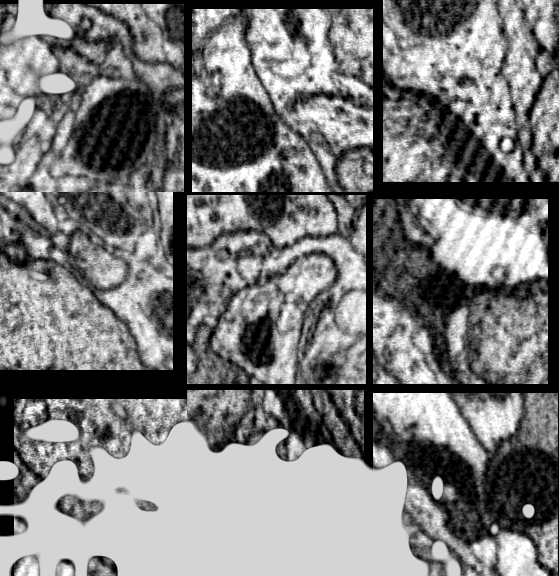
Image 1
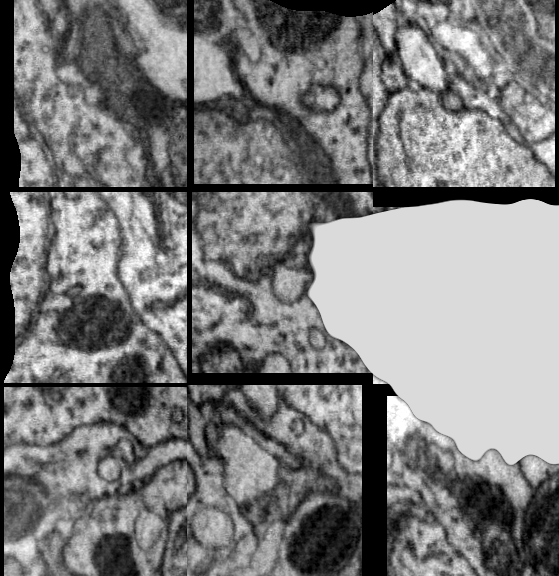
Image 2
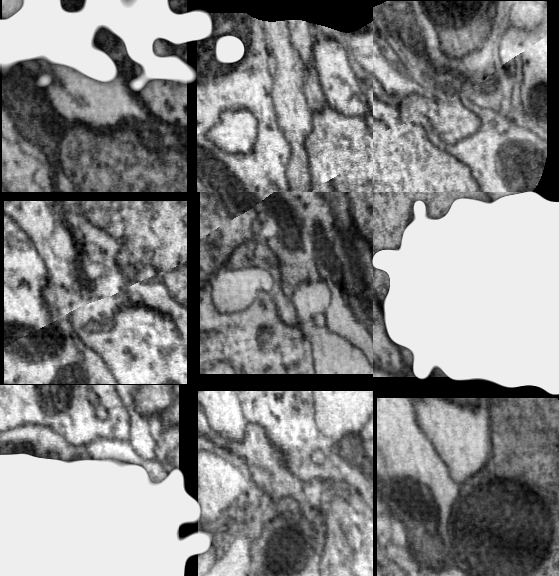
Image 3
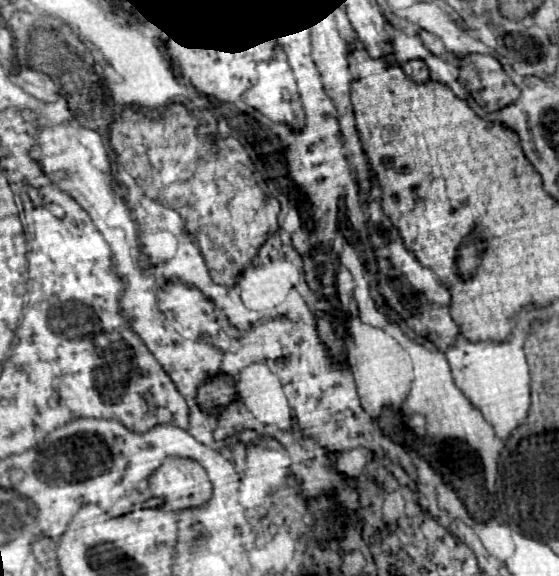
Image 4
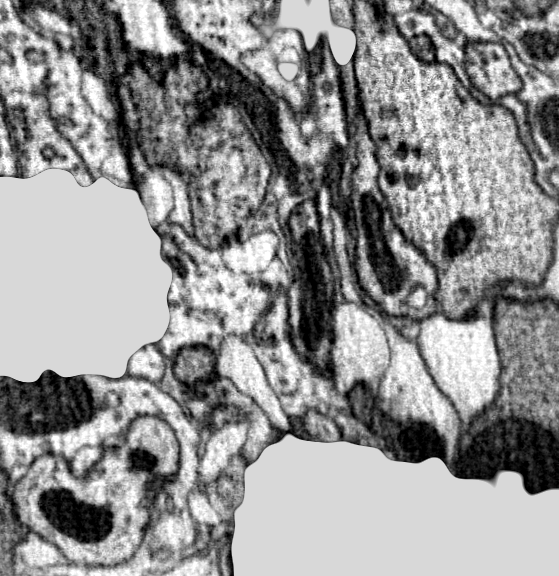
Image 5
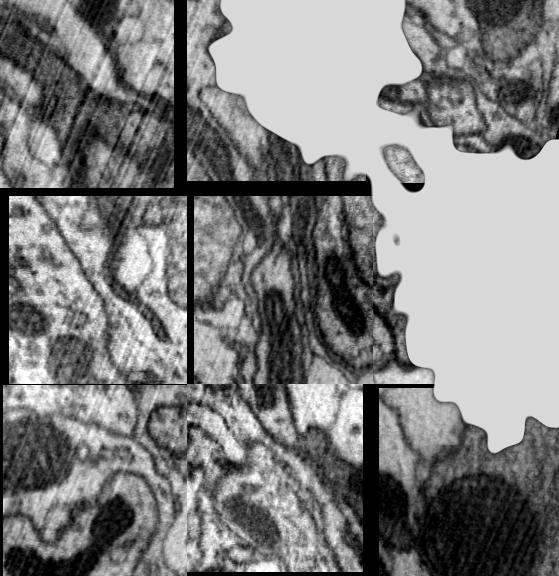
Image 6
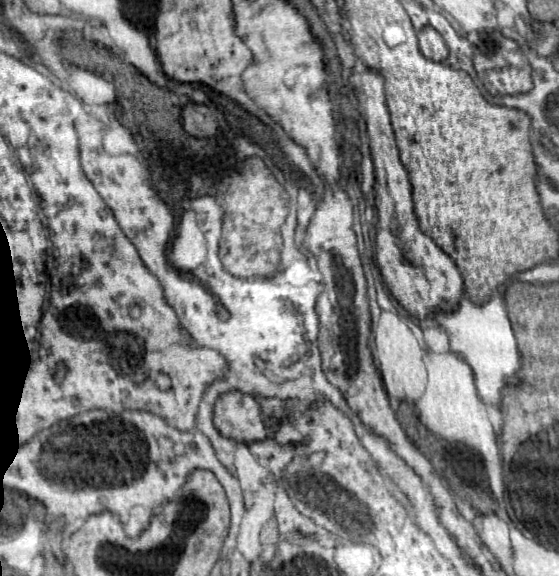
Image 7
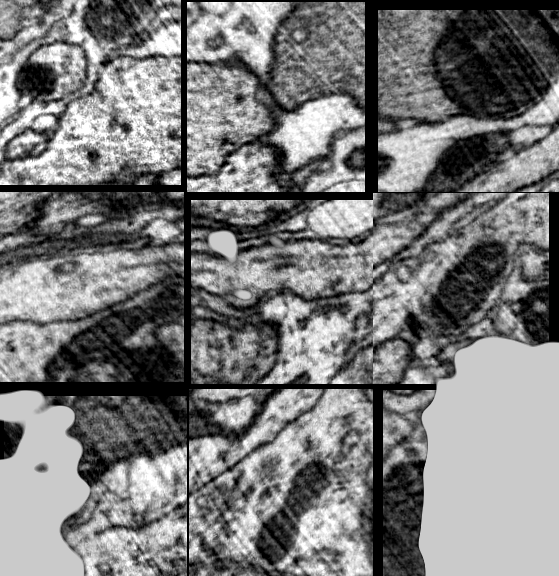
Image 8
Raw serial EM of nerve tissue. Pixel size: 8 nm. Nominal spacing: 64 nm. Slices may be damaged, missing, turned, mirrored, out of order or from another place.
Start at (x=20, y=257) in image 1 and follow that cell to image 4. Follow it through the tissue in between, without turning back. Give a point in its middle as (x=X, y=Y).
(x=417, y=71)

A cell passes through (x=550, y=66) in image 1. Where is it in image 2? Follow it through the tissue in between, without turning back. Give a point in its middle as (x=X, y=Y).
(x=395, y=80)

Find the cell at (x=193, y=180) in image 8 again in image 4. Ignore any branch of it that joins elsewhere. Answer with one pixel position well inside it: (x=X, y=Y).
(x=409, y=286)

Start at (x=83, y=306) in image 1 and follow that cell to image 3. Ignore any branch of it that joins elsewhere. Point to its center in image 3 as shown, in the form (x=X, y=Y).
(x=394, y=197)

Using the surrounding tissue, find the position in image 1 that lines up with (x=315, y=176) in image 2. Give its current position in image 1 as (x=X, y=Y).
(x=461, y=150)

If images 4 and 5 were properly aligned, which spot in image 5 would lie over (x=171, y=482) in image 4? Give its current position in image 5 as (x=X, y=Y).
(x=135, y=436)

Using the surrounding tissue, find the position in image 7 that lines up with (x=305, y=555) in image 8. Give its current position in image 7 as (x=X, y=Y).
(x=57, y=357)

